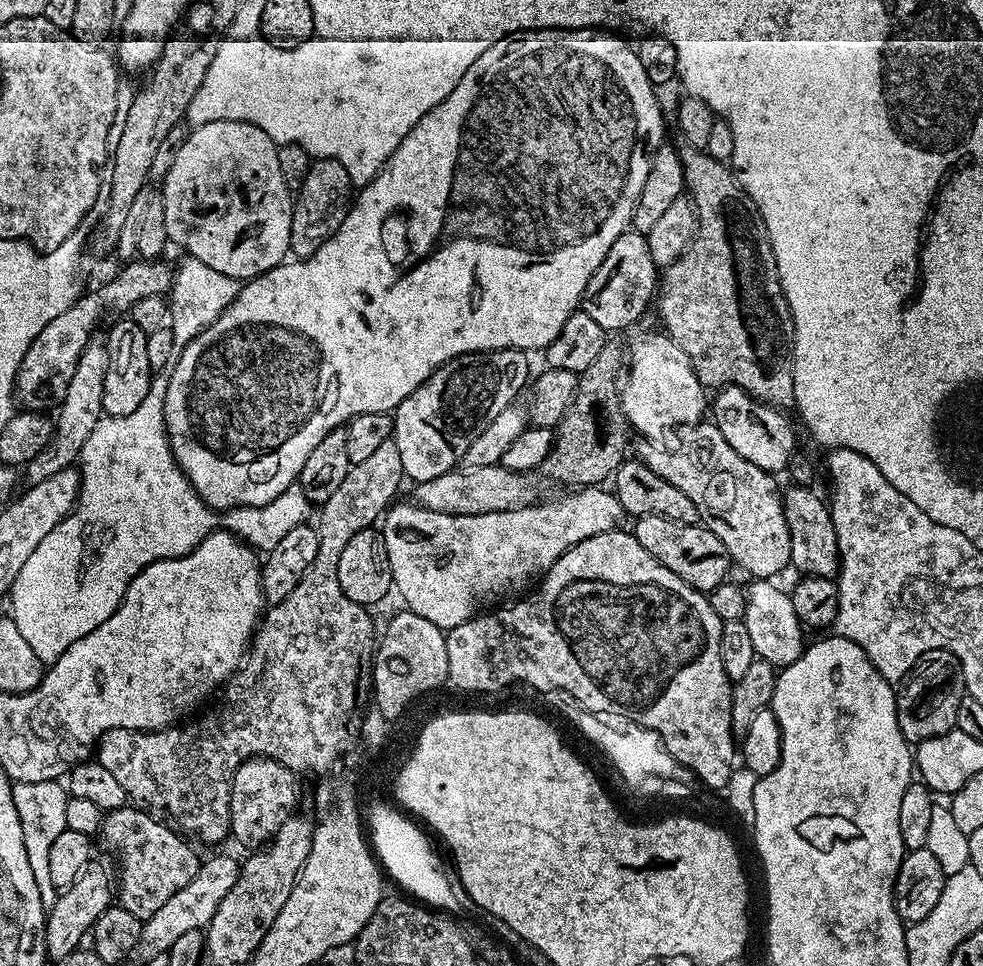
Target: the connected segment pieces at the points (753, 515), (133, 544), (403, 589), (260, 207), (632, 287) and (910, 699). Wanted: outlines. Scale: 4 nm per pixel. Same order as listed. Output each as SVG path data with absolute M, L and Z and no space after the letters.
M701 422L689 427L684 434L684 441L677 452L663 452L652 445L655 443L644 442L638 452L639 459L648 464L654 474L666 478L670 486L678 486L678 490L682 490L682 494L686 494L686 498L698 506L700 523L720 539L722 546L726 546L737 569L745 568L752 578L776 578L784 567L787 569L792 563L790 530L784 513L784 497L778 488L776 492L777 477L754 466L754 462L746 462L746 458L742 458L742 454L738 454L738 450L734 450L726 438L722 438L722 430L718 430L715 423Z
M153 379L146 399L134 414L100 417L78 459L80 497L76 507L38 542L34 554L26 558L22 570L18 570L18 578L14 578L10 589L12 621L22 630L22 638L30 642L30 650L42 661L58 659L78 638L86 638L90 630L98 630L118 610L130 582L143 568L159 560L190 554L211 532L217 531L218 524L212 521L213 509L184 477L172 453L164 425L167 390L163 379Z
M585 486L569 491L565 500L548 500L545 504L533 502L523 508L511 508L481 516L451 516L426 510L415 502L393 503L382 517L382 531L386 554L390 554L395 591L400 591L401 598L408 603L405 604L407 611L426 618L426 622L434 622L434 626L439 628L447 630L471 620L489 606L531 589L550 570L550 566L554 566L554 562L558 562L558 558L562 558L566 550L578 546L578 542L586 542L586 538L594 538L598 534L617 531L623 525L620 523L626 520L626 514L615 491L608 489L607 492L606 489L604 486Z
M219 120L210 122L201 128L192 128L188 133L186 142L178 150L178 156L174 164L170 166L162 183L162 195L164 197L164 209L166 210L166 230L169 241L177 244L189 256L198 258L198 262L206 262L210 270L218 270L218 274L226 274L231 280L247 282L268 272L271 268L277 268L285 263L290 252L290 226L292 225L292 206L294 203L293 189L289 188L286 178L282 178L282 166L278 166L278 146L263 130L250 122L241 120Z
M629 230L617 238L614 246L610 246L606 258L602 258L602 266L594 270L584 291L582 309L608 334L614 334L638 323L657 292L658 267L651 258L647 235Z
M935 648L926 650L926 654L917 658L916 665L899 685L896 697L898 726L909 745L921 744L926 738L938 738L955 728L958 706L965 695L964 675L954 653L945 648Z

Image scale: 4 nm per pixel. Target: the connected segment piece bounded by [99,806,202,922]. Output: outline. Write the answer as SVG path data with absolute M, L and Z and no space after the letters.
M125 806L122 808L113 808L111 811L105 815L104 823L100 825L99 835L101 837L104 836L104 844L109 848L110 851L116 852L116 856L120 859L120 880L118 876L118 904L119 907L125 908L126 910L130 910L130 914L134 914L137 918L140 919L141 922L146 921L152 917L154 914L154 910L162 910L163 904L170 899L170 897L174 894L178 894L178 890L182 890L182 886L186 886L186 882L190 882L190 878L194 878L194 874L198 874L198 870L200 869L202 860L201 857L196 857L196 852L191 848L190 845L187 844L189 841L185 839L183 835L175 827L163 824L160 820L155 820L152 816L153 813L151 811L145 810L140 806Z

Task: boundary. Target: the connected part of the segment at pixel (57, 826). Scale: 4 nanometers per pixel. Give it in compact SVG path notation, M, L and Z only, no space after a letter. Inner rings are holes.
M47 780L40 783L13 783L12 797L19 818L23 846L39 890L39 898L47 912L57 901L59 891L50 879L50 849L58 835L66 829L66 802L69 793L61 781Z

